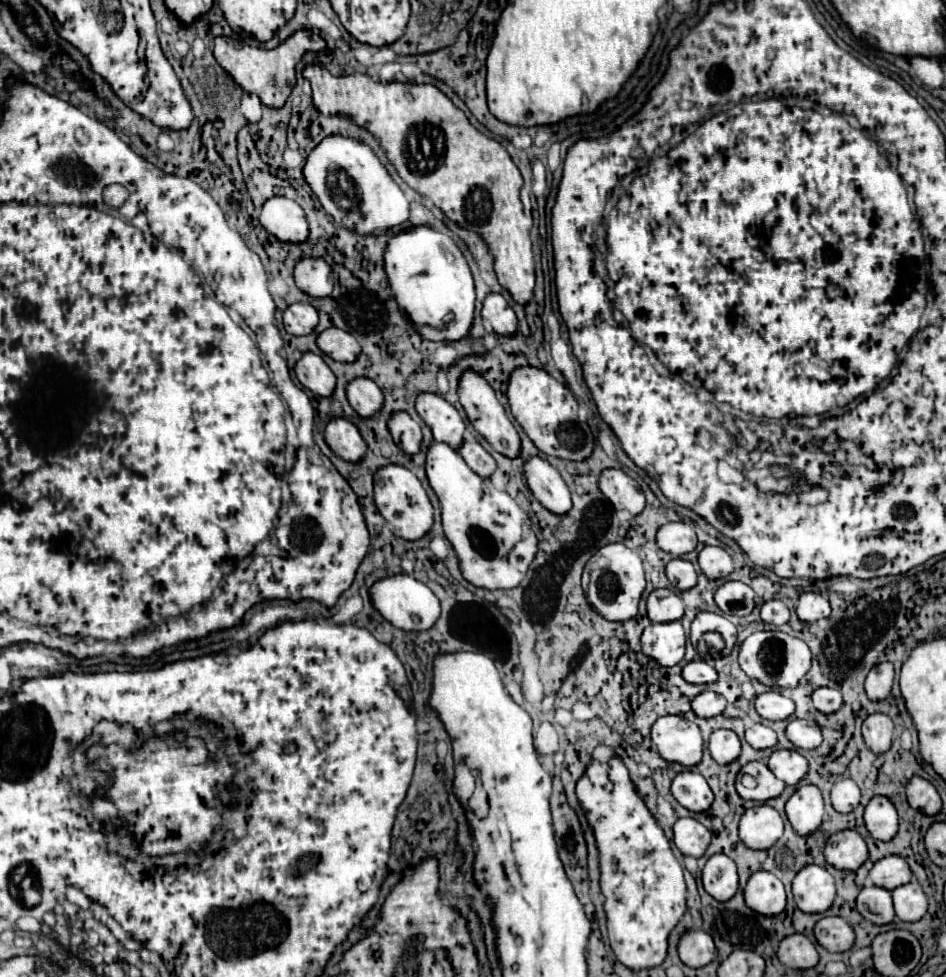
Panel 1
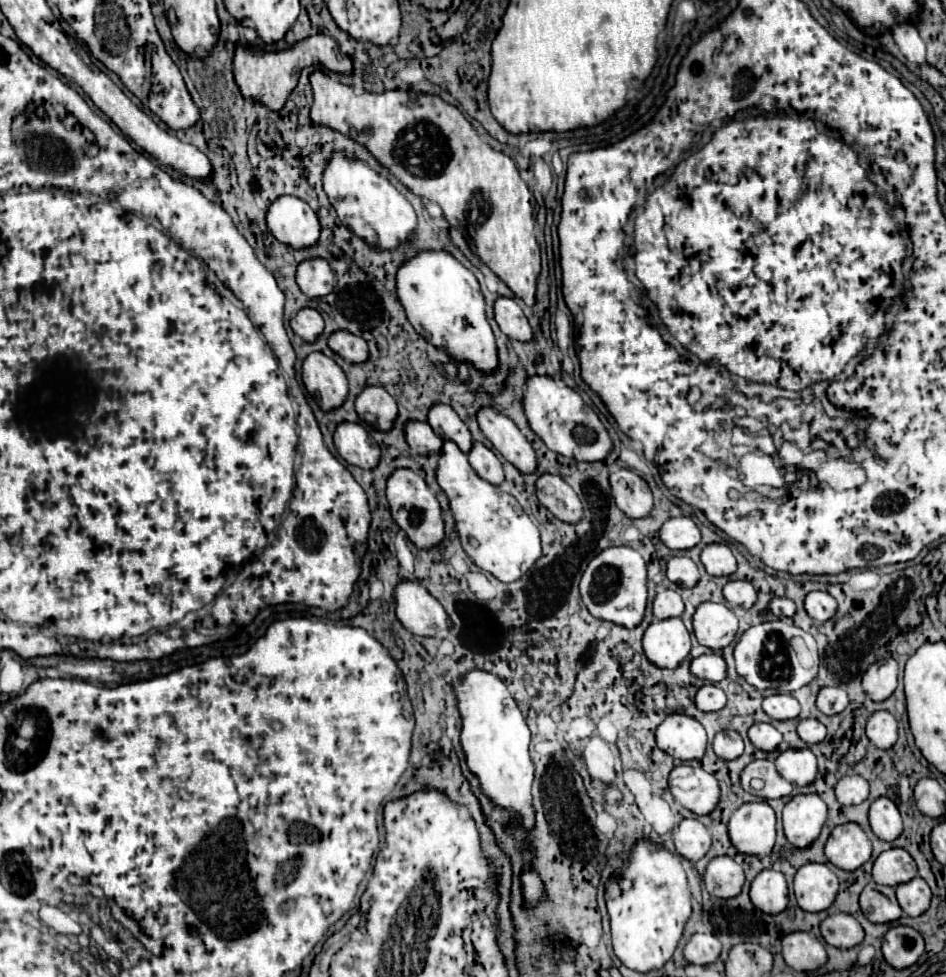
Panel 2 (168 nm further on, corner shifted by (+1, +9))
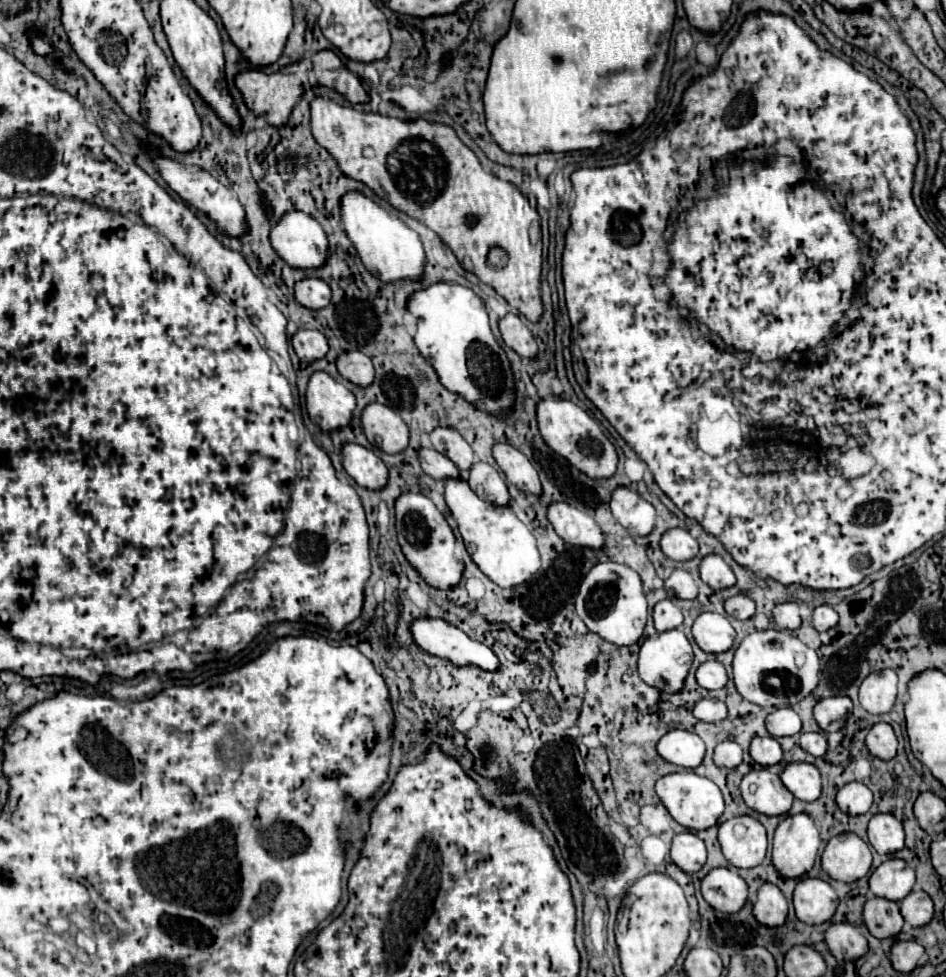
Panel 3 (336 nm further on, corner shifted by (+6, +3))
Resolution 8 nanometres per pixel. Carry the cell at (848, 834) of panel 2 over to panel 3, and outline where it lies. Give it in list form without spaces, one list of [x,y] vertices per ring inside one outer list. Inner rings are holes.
[[[842,833],[838,837],[832,837],[822,853],[822,869],[836,881],[858,881],[868,873],[870,865],[870,849],[854,833]]]

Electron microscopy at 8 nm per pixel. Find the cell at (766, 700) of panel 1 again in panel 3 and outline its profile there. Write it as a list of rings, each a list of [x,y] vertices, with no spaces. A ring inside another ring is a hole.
[[[782,707],[766,717],[766,729],[770,731],[772,737],[784,737],[784,735],[794,735],[800,733],[800,717],[792,707]]]

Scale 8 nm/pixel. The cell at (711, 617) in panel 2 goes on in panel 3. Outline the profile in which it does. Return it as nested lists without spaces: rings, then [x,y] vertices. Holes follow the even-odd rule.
[[[700,613],[692,625],[692,635],[704,653],[718,655],[732,647],[736,631],[724,615]]]

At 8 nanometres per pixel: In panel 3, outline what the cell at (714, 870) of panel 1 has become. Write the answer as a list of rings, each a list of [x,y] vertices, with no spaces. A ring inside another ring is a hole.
[[[716,867],[712,869],[700,885],[702,897],[706,899],[706,903],[722,913],[736,913],[742,909],[746,897],[748,897],[748,889],[746,889],[746,881],[742,881],[742,877],[738,877],[736,871],[726,869],[726,867]]]

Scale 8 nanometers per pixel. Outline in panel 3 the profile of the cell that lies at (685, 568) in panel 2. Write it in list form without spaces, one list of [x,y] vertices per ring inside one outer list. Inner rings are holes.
[[[674,569],[674,573],[664,581],[664,587],[676,599],[694,599],[698,593],[698,585],[686,569]]]

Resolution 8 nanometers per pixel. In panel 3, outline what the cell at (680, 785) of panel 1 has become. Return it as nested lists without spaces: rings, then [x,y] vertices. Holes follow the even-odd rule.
[[[680,771],[680,773],[664,775],[656,783],[656,793],[662,799],[662,803],[666,805],[666,809],[670,811],[670,815],[690,831],[700,831],[700,829],[708,829],[708,827],[716,825],[718,817],[724,811],[724,801],[722,801],[722,793],[720,793],[718,785],[714,785],[706,777],[696,775],[694,771]]]

